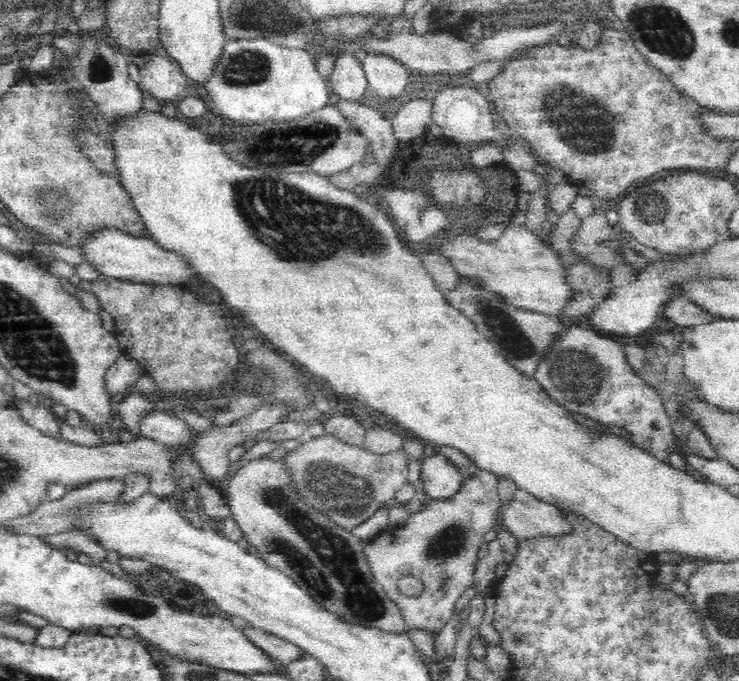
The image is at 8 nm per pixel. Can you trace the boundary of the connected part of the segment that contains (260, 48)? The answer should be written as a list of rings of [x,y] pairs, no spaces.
[[[228,39],[227,44],[224,44],[224,51],[220,53],[212,68],[212,74],[202,86],[210,94],[214,108],[216,108],[215,112],[218,112],[222,118],[232,118],[232,120],[250,122],[250,124],[268,121],[290,122],[313,110],[328,106],[333,98],[328,82],[319,73],[317,64],[307,50],[282,48],[266,39]]]

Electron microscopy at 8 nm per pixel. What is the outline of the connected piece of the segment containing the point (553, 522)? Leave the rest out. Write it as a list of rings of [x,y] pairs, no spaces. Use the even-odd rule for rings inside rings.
[[[514,490],[514,496],[501,504],[499,525],[518,538],[556,536],[571,528],[555,504],[544,502],[526,490]]]

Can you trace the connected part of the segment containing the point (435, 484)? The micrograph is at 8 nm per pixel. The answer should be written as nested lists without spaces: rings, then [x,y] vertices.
[[[438,453],[422,459],[420,480],[420,489],[426,493],[428,500],[444,499],[458,492],[463,476],[460,469]]]

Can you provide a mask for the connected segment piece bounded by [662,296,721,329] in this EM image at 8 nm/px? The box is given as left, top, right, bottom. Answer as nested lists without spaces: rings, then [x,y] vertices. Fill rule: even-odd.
[[[682,296],[670,299],[664,304],[662,311],[664,311],[667,319],[678,326],[678,329],[698,326],[700,324],[712,324],[712,322],[721,319],[708,313],[700,305],[696,305],[690,298]]]

